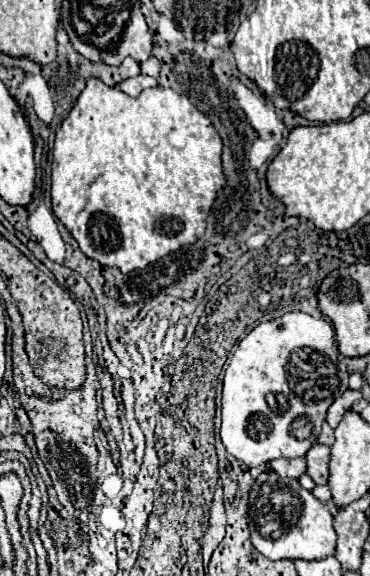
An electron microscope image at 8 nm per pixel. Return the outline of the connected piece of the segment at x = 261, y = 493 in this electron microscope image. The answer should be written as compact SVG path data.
M274 471L262 473L250 491L248 509L250 539L256 551L268 559L326 559L336 553L336 531L328 507L294 479L282 479Z

